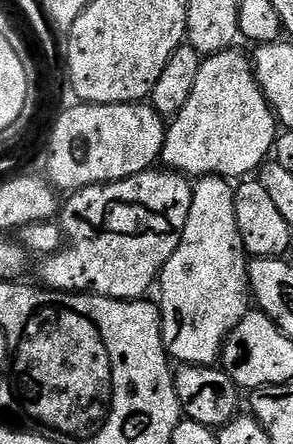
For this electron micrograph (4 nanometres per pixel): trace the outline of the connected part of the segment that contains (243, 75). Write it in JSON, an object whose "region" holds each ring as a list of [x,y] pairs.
{"region":[[[231,48],[221,54],[209,55],[203,61],[192,96],[169,123],[166,142],[162,145],[161,161],[171,171],[186,176],[241,179],[253,175],[273,151],[276,115],[269,102],[262,97],[251,59],[238,52]]]}

